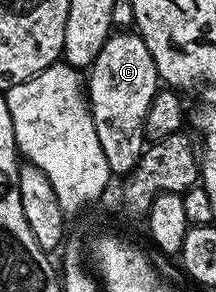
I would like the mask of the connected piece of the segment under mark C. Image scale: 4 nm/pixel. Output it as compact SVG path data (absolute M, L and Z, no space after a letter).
M135 32L109 34L102 52L98 52L94 64L87 71L86 97L94 120L94 132L98 132L106 164L110 164L113 175L127 176L144 154L144 121L157 89L154 56L150 56L146 40Z

